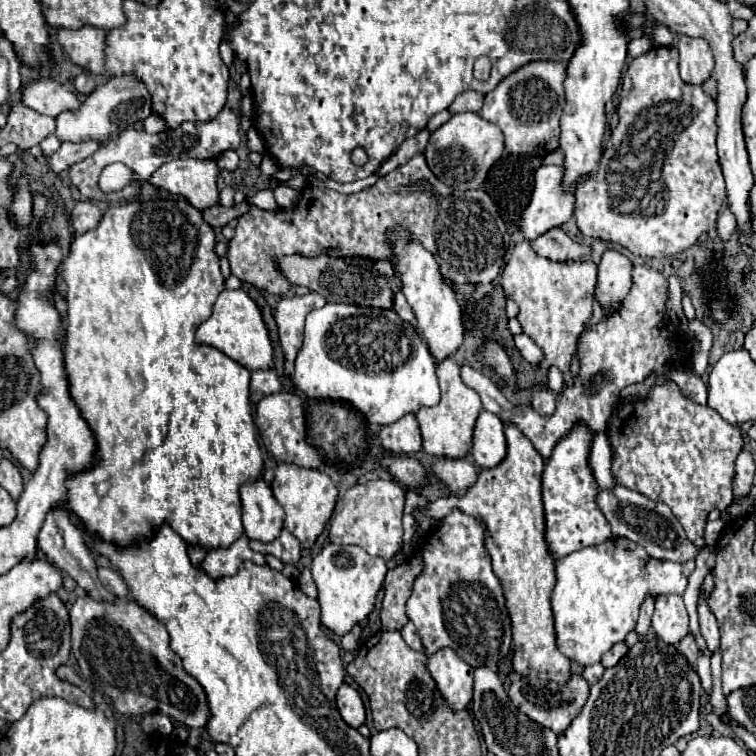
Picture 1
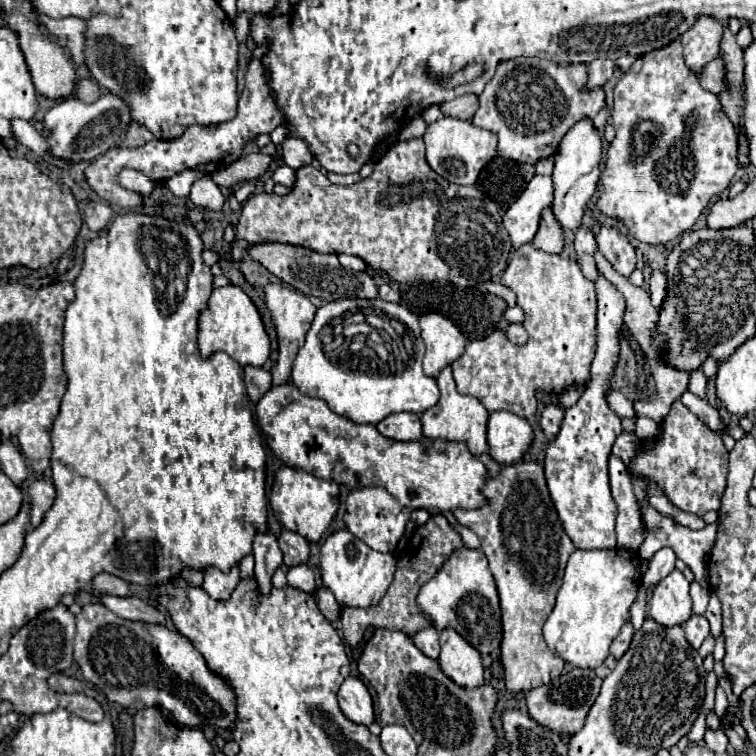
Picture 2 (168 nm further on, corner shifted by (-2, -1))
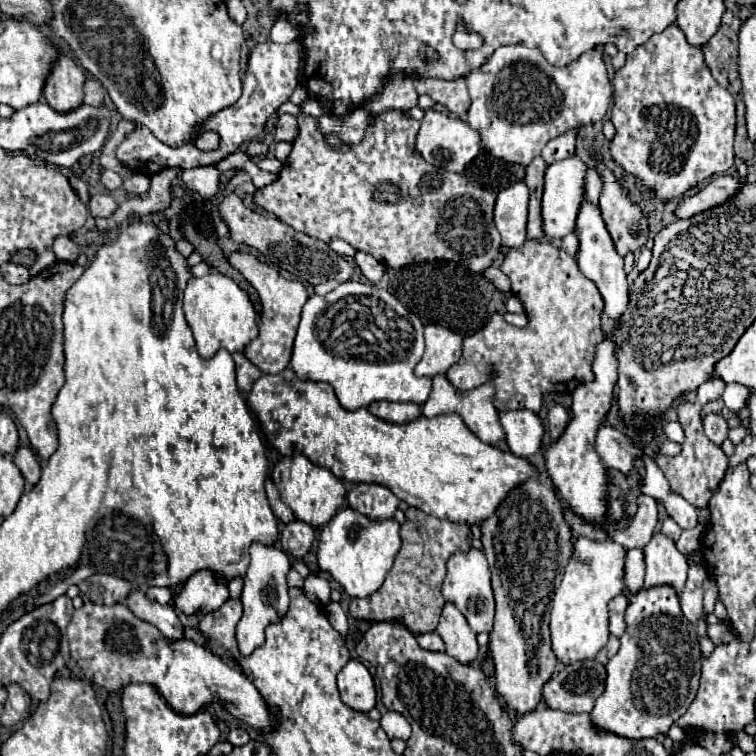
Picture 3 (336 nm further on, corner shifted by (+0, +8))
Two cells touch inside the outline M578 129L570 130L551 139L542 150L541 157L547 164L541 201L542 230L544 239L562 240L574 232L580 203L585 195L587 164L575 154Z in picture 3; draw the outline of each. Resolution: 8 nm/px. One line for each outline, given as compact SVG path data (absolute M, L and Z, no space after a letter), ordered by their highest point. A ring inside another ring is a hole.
M578 129L570 130L566 134L562 134L555 139L551 139L542 150L541 157L547 166L556 161L562 161L567 157L575 155Z
M577 154L547 166L541 201L544 239L562 240L565 235L574 232L580 203L585 195L587 169L587 164Z

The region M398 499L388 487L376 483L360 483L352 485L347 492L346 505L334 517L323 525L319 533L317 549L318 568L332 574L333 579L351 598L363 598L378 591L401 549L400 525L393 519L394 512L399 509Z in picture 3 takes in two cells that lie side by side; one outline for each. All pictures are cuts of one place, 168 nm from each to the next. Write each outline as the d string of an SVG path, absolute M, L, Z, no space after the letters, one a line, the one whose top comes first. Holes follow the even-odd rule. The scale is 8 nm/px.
M376 483L352 485L346 498L347 506L372 520L393 518L400 502L388 487Z
M343 506L334 517L323 525L319 533L319 541L315 546L317 549L318 568L332 574L333 579L341 586L351 598L363 598L378 591L392 566L395 557L401 549L400 525L396 519L372 520L359 511Z

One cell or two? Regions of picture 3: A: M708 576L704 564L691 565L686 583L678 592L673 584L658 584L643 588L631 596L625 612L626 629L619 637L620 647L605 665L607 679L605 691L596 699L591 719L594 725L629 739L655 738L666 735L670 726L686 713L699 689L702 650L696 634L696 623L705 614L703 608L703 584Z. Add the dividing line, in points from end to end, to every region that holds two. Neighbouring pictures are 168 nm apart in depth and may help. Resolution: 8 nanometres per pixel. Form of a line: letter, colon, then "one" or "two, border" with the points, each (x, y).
A: two, border (679, 592), (678, 602), (681, 612), (695, 624)

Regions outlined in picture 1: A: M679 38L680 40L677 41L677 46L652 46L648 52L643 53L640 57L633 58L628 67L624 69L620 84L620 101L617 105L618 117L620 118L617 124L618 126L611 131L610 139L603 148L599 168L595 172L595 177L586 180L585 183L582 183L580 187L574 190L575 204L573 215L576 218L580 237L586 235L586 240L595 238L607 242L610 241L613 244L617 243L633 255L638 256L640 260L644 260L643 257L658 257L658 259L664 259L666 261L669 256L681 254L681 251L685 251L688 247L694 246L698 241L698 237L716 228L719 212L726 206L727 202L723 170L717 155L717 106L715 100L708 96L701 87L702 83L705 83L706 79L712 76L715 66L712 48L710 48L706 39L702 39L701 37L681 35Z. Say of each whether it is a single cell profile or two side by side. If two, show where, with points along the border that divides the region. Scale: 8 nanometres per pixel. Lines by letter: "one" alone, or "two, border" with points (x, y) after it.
A: two, border (677, 46), (679, 76), (685, 82), (700, 86)

